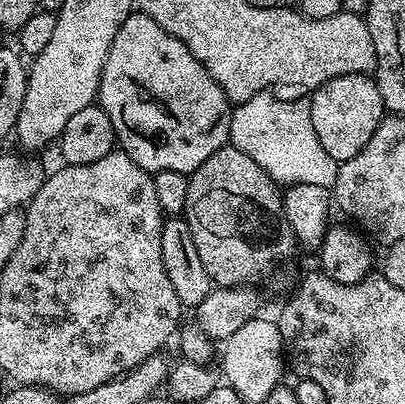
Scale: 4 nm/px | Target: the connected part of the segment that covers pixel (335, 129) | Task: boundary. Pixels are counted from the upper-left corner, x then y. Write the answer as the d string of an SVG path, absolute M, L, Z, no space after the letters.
M343 74L339 78L331 78L312 89L308 101L311 126L315 126L315 134L323 150L327 150L327 154L331 154L331 158L338 162L355 158L355 154L359 154L359 150L371 142L371 134L375 134L387 115L376 79L369 74Z

